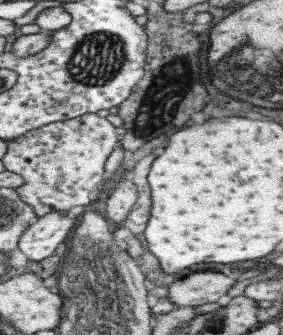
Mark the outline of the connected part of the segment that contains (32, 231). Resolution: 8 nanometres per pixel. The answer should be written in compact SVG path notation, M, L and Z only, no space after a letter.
M51 211L46 215L41 215L36 218L35 222L32 222L20 235L17 243L17 249L28 261L39 262L40 266L43 268L43 274L37 274L42 279L50 276L54 273L55 265L59 261L58 256L64 257L68 251L68 245L65 245L66 239L72 233L73 227L76 225L77 218L70 218L63 211Z

